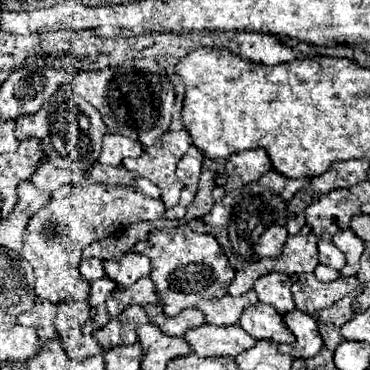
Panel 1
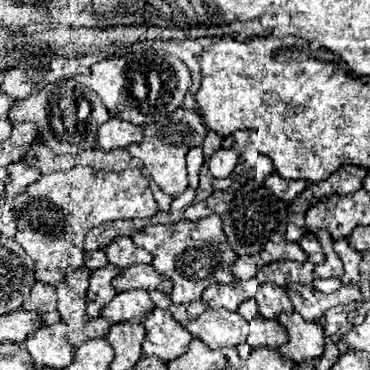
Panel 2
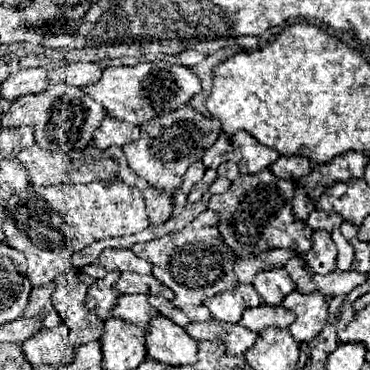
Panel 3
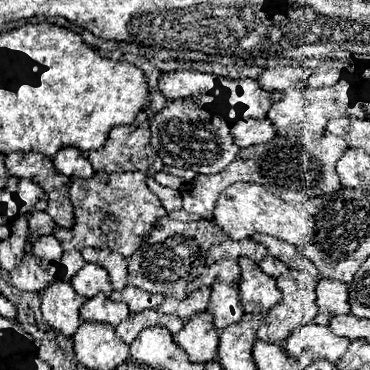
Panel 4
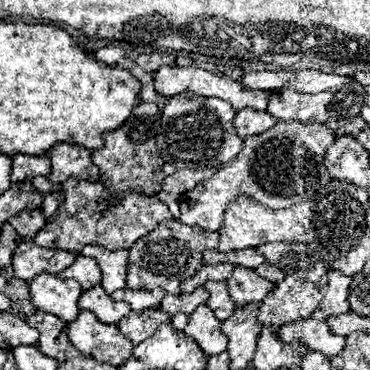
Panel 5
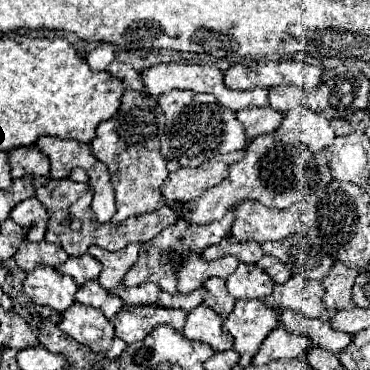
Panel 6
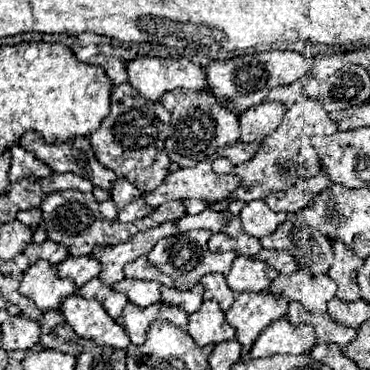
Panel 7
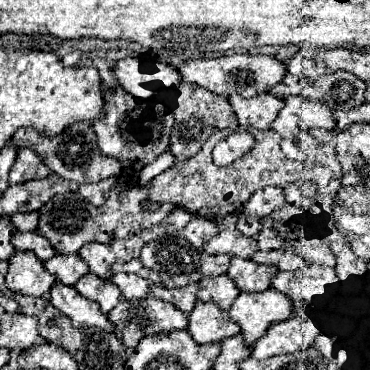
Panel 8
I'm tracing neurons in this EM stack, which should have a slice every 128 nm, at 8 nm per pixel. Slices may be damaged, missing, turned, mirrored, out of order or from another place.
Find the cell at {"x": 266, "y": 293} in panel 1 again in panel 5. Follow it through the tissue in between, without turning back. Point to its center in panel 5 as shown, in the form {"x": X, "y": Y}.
{"x": 85, "y": 270}

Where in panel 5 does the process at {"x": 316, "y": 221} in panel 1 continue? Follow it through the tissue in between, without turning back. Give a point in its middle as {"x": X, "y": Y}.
{"x": 19, "y": 198}

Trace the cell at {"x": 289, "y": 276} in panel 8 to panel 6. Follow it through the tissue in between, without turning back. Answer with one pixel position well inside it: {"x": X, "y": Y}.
{"x": 305, "y": 296}

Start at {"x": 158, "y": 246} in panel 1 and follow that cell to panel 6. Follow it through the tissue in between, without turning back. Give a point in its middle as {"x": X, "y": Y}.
{"x": 159, "y": 260}

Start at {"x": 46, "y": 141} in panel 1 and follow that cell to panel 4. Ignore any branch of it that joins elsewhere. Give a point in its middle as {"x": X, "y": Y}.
{"x": 300, "y": 113}

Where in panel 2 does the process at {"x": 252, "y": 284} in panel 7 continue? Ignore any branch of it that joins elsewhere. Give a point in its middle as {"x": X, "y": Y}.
{"x": 99, "y": 293}

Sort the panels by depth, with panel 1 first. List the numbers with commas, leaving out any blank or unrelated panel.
1, 2, 3, 4, 5, 6, 7, 8

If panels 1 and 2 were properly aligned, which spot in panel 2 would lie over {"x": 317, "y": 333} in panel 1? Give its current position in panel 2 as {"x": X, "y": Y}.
{"x": 315, "y": 347}

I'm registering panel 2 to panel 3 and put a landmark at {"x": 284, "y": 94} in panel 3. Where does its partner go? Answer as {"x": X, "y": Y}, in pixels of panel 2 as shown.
{"x": 282, "y": 107}

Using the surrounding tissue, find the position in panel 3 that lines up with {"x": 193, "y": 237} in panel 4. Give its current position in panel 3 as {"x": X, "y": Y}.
{"x": 171, "y": 247}

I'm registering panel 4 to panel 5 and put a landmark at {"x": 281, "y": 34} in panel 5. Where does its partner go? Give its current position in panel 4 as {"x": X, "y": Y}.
{"x": 278, "y": 27}

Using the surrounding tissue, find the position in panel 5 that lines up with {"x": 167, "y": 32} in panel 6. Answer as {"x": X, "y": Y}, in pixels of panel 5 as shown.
{"x": 170, "y": 31}

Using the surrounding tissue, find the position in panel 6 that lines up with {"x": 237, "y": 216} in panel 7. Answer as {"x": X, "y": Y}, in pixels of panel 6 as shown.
{"x": 235, "y": 218}

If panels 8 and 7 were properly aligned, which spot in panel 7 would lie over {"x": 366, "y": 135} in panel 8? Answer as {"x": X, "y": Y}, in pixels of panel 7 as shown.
{"x": 366, "y": 133}

